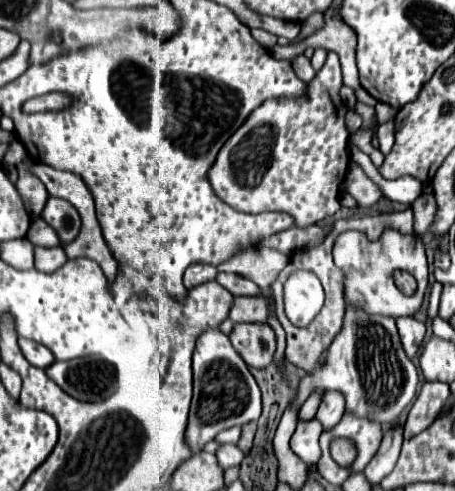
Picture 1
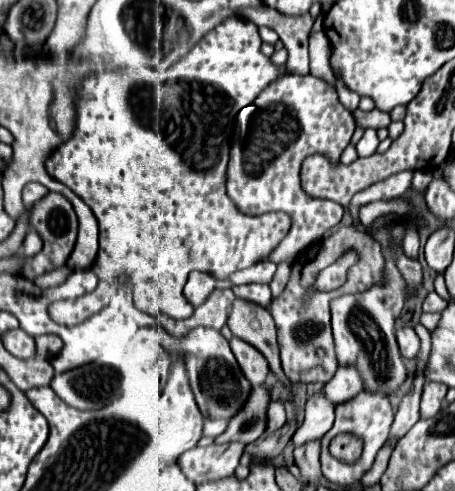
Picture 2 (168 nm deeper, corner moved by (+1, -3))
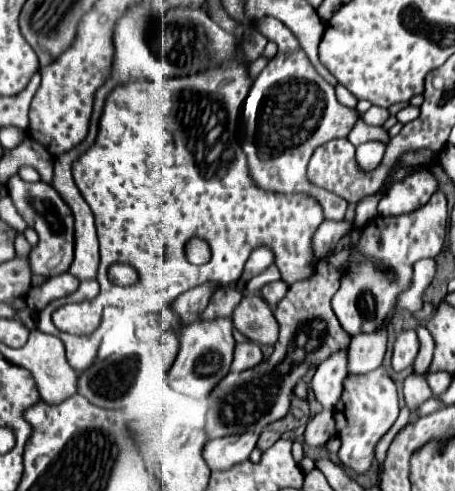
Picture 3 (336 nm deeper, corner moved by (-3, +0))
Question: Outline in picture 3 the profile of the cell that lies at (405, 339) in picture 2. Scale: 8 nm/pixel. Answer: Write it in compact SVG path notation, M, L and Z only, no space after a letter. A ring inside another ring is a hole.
M402 331L396 337L394 343L394 353L392 353L392 369L396 373L404 371L406 367L410 367L414 363L414 357L418 353L418 337L416 331Z

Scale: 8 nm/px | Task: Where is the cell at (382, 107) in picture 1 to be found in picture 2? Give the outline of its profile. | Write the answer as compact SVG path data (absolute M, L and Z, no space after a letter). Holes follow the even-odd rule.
M374 108L374 110L370 110L370 112L356 110L356 112L354 112L354 118L356 118L356 124L358 124L360 128L376 128L380 141L388 137L388 129L386 126L390 124L390 114Z

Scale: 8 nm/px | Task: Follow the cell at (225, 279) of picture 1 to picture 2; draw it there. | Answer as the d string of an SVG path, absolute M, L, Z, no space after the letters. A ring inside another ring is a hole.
M246 284L246 286L232 286L232 292L236 298L244 298L262 306L268 306L272 296L270 296L270 288L266 284Z

